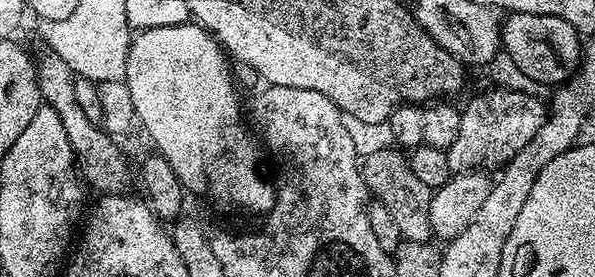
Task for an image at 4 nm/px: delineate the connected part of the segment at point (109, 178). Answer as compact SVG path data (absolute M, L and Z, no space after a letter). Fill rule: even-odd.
M45 53L37 56L38 88L42 94L42 102L47 107L56 111L56 117L60 117L64 125L64 133L67 134L68 145L74 154L74 162L78 174L87 184L90 183L98 190L98 193L116 195L126 193L130 188L130 163L122 156L122 151L117 147L115 140L102 130L99 124L88 121L80 105L76 105L76 89L74 88L75 74L70 71L68 65L57 55Z

